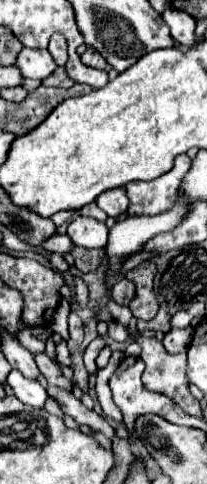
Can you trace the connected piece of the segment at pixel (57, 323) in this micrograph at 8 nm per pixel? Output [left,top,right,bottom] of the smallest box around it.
[49,297,70,341]

